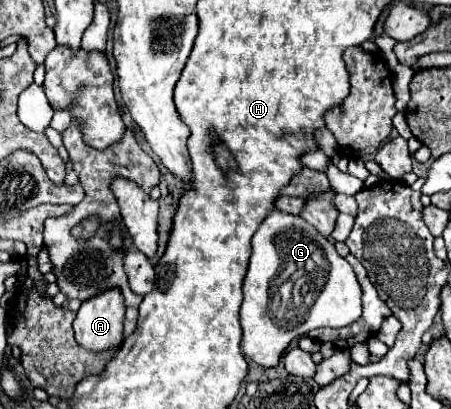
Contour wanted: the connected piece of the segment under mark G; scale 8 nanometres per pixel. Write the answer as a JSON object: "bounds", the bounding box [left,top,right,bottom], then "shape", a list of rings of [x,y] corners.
{"bounds":[243,208,361,368],"shape":[[[275,208],[253,236],[253,254],[243,282],[243,354],[273,368],[293,338],[323,326],[349,326],[359,320],[359,314],[361,286],[349,262],[307,220]]]}

